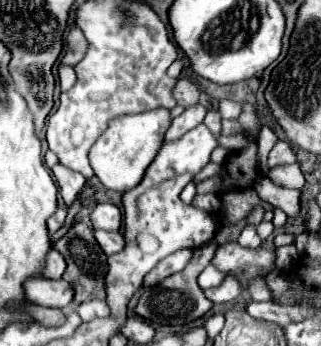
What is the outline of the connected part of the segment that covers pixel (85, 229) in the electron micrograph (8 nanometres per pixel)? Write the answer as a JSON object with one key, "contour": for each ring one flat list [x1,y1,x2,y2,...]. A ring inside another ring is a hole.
{"contour":[[74,222,68,232,56,242,56,250,66,258,66,276,64,280,68,280,74,290,76,290,76,296,74,296,74,304,80,304,84,302,86,298,100,298,104,300,106,298,106,290,104,290,104,276,106,276,106,254,102,252,102,248,98,246,96,238,94,238,94,230,90,224,86,222]]}

